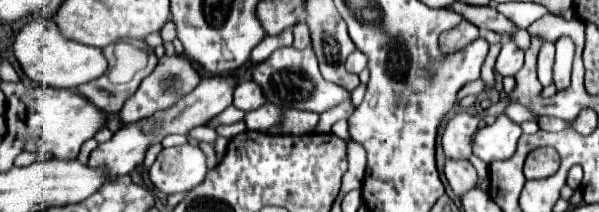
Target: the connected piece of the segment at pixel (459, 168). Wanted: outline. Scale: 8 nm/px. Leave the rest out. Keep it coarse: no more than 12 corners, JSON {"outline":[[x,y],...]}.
{"outline":[[446,159],[444,175],[456,195],[478,185],[466,159]]}

